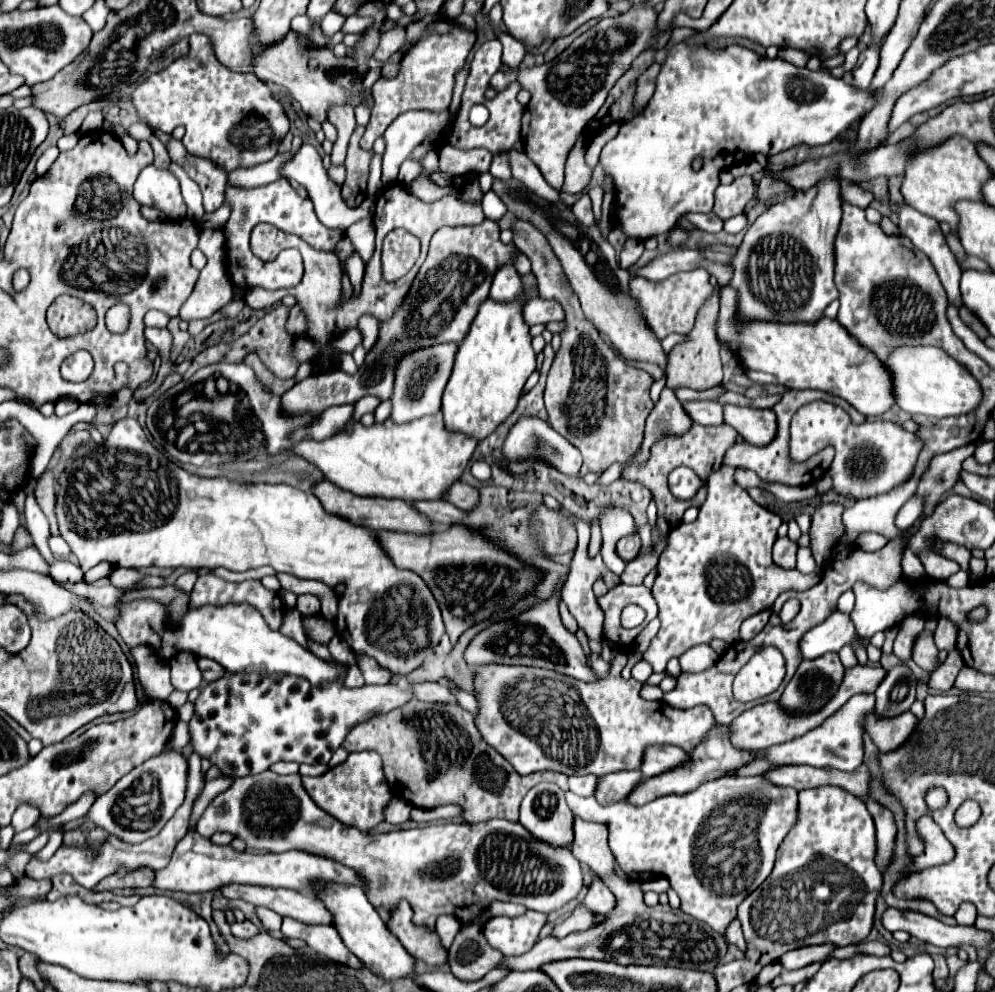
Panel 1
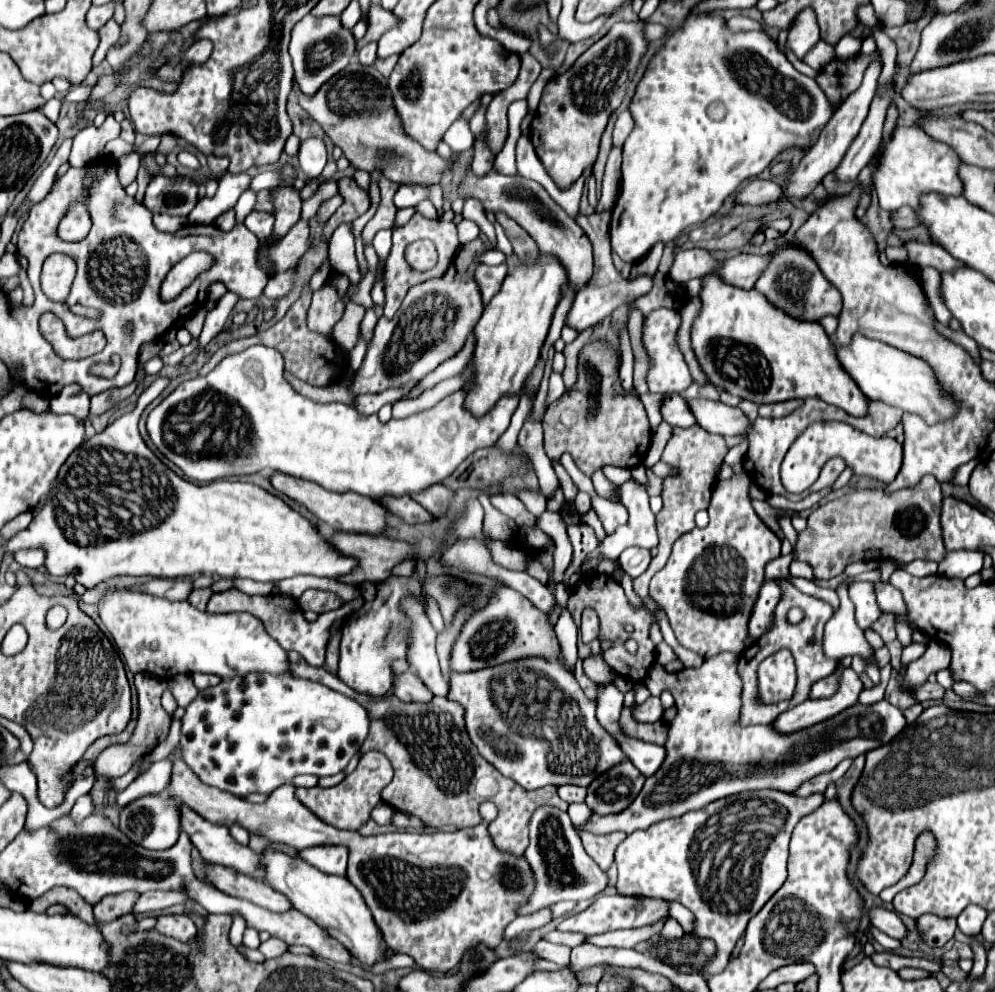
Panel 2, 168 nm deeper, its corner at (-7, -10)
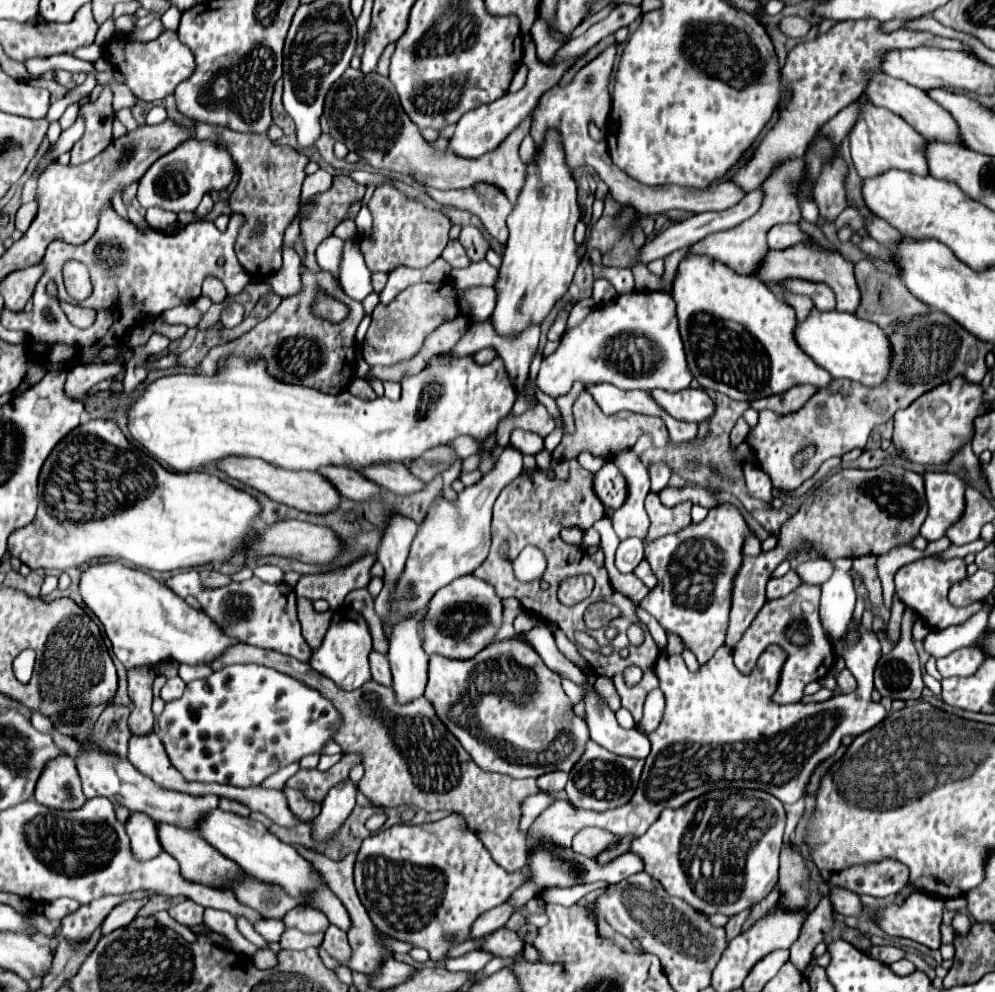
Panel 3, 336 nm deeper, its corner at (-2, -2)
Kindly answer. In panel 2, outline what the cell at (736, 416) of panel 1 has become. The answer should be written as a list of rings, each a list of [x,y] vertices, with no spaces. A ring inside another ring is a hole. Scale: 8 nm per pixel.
[[[702,398],[686,402],[696,418],[696,424],[706,432],[720,436],[746,436],[750,420],[744,416],[740,408],[732,408],[722,402]]]

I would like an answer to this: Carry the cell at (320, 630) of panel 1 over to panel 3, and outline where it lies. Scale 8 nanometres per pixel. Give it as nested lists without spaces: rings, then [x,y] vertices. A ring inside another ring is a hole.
[[[187,570],[171,576],[167,580],[167,586],[179,594],[181,598],[195,596],[201,602],[201,608],[205,614],[215,618],[227,630],[227,634],[235,634],[243,644],[253,644],[259,648],[277,650],[281,654],[293,656],[301,662],[309,662],[313,650],[305,642],[301,634],[301,624],[297,620],[297,606],[295,606],[295,594],[289,584],[267,584],[259,578],[251,578],[245,582],[231,582],[225,588],[203,588],[197,570]]]

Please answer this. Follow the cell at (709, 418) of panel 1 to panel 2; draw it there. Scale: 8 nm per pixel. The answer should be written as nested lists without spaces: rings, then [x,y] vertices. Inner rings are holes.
[[[680,394],[666,396],[660,404],[660,414],[662,414],[662,420],[674,428],[690,428],[696,424],[688,404]]]

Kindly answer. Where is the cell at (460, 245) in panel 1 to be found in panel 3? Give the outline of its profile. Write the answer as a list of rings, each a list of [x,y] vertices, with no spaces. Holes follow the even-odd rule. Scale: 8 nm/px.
[[[455,282],[447,284],[415,284],[405,288],[389,306],[377,304],[373,320],[363,342],[363,360],[369,366],[395,366],[413,358],[425,344],[425,338],[441,324],[459,316]]]

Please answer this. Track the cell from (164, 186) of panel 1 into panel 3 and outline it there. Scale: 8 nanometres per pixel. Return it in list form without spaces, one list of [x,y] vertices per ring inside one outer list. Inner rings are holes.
[[[187,140],[179,144],[175,150],[169,154],[161,156],[139,180],[139,190],[137,190],[137,200],[143,208],[159,206],[165,210],[173,212],[191,212],[199,206],[201,198],[209,190],[221,190],[229,186],[233,178],[233,168],[235,162],[231,156],[225,152],[225,148],[215,146],[213,142],[199,142],[199,140]]]

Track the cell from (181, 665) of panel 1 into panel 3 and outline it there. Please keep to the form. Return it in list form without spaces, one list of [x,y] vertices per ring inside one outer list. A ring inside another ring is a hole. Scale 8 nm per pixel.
[[[179,676],[169,678],[167,684],[165,684],[163,690],[161,690],[161,698],[163,698],[165,702],[171,702],[171,700],[179,698],[179,696],[183,694],[183,690],[185,690],[185,682],[183,682]]]

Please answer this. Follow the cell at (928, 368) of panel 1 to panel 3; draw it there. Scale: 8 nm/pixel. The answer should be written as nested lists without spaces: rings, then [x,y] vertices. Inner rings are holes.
[[[815,308],[811,312],[811,318],[797,324],[795,338],[803,348],[803,352],[811,356],[837,380],[847,378],[863,386],[881,386],[891,376],[893,348],[889,334],[879,326],[875,326],[875,322],[855,318],[855,314],[837,312],[837,310],[819,312]]]

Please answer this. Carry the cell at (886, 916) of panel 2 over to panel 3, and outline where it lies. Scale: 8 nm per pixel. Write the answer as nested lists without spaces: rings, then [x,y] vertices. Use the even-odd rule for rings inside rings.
[[[825,884],[823,894],[831,894],[831,902],[835,912],[843,914],[843,916],[859,916],[863,912],[863,902],[855,892],[849,890],[829,890],[829,886]]]

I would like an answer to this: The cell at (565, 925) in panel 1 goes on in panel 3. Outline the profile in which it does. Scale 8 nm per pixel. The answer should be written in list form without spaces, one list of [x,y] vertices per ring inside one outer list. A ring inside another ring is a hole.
[[[501,928],[489,934],[483,944],[483,950],[493,952],[495,956],[515,956],[515,954],[521,954],[523,948],[525,948],[525,942],[517,936],[517,932],[501,930]]]

